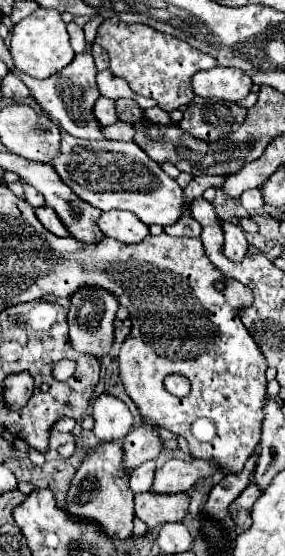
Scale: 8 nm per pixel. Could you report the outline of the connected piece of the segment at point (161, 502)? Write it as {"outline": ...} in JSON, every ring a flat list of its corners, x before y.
{"outline":[[146,491,134,497,136,515,148,525,148,529,158,529,164,523,182,521,188,513,190,497,186,493,178,495,154,495,154,491]]}

